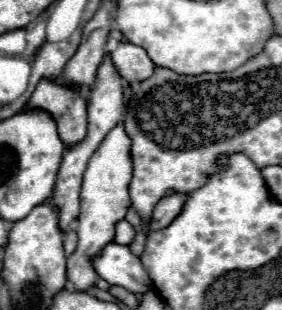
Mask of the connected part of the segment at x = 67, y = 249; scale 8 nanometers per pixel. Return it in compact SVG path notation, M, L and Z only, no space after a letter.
M70 227L68 231L64 231L64 255L66 257L70 257L76 251L76 243L78 243L78 235L74 227Z

